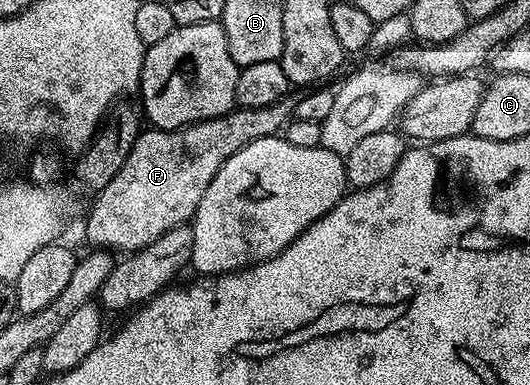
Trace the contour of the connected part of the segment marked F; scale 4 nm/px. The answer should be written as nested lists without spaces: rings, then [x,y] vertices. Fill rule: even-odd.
[[[286,96],[267,108],[234,108],[228,114],[196,122],[182,130],[142,129],[115,180],[92,199],[85,238],[90,247],[110,252],[132,252],[159,240],[163,232],[186,225],[197,210],[215,172],[251,140],[272,138],[294,117],[295,102]]]

